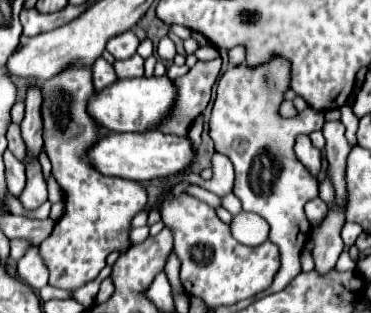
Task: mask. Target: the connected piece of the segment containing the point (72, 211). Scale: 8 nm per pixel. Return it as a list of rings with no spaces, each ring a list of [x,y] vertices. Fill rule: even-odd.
[[[71,66],[59,76],[41,82],[41,90],[45,152],[53,164],[53,176],[65,192],[67,208],[53,234],[39,244],[39,254],[49,268],[51,286],[77,290],[99,276],[109,252],[129,248],[129,222],[147,206],[147,192],[137,182],[103,176],[83,162],[85,150],[99,138],[97,124],[85,110],[89,96],[95,92],[89,68]]]

